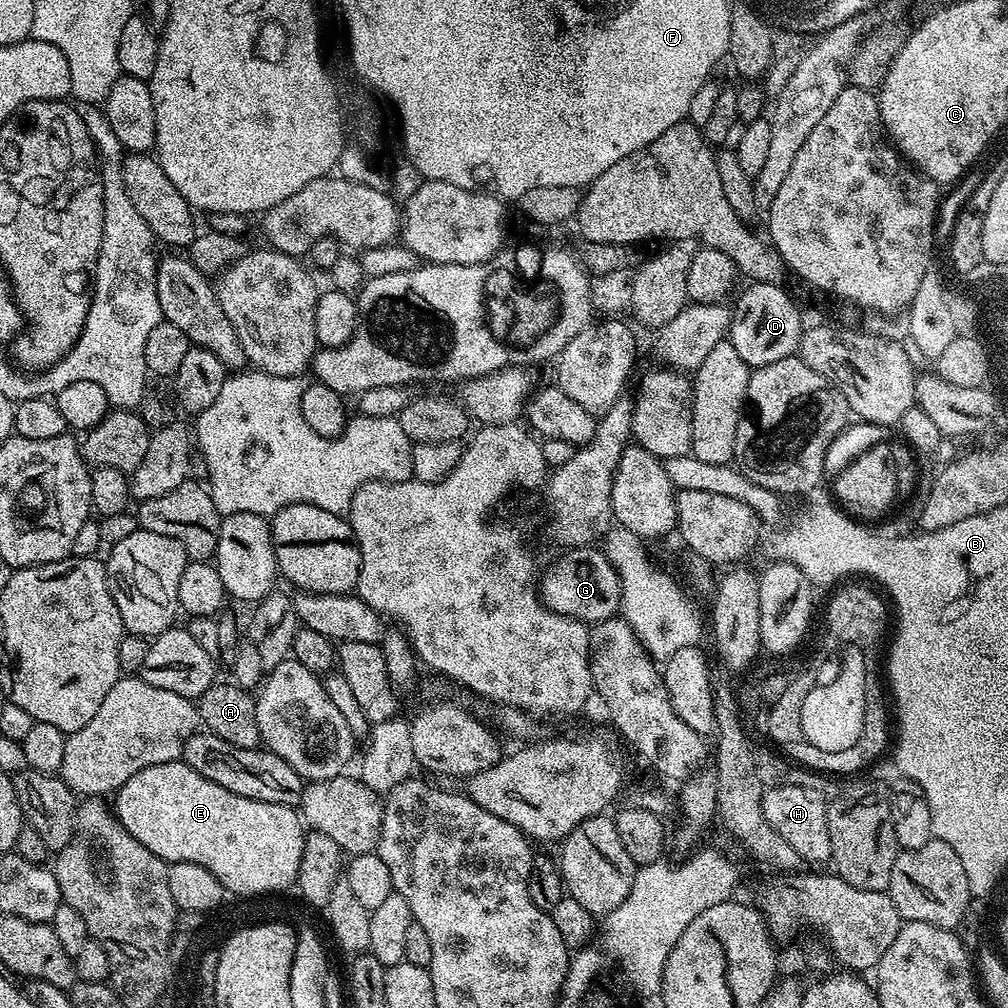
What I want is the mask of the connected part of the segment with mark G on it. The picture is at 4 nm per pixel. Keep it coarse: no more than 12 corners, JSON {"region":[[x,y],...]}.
{"region":[[572,546],[538,591],[595,626],[621,611],[620,575],[596,546]]}

